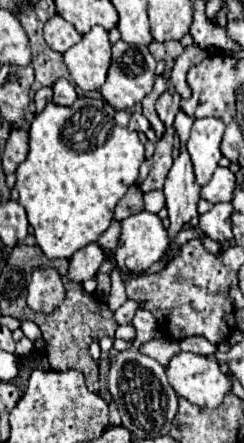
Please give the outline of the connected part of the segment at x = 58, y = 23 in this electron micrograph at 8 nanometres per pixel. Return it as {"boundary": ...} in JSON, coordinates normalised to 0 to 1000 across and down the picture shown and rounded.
{"boundary":[[[217,36],[184,50],[176,86],[184,86],[193,104],[217,108],[225,117],[266,117],[332,90],[332,77],[307,68],[299,54],[258,45],[250,36]]]}

